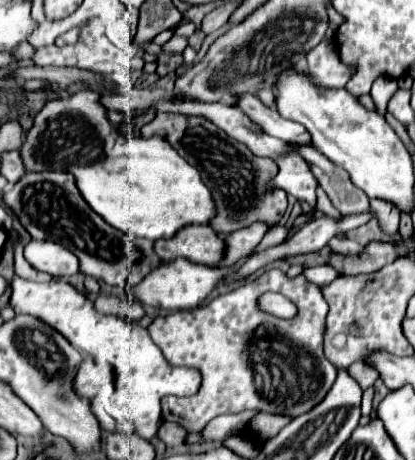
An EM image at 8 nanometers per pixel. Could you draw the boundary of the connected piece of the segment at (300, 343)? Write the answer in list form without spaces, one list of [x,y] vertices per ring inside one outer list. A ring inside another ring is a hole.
[[[269,269],[255,281],[241,285],[229,293],[217,295],[211,301],[203,303],[199,309],[177,311],[165,317],[155,317],[147,327],[153,343],[163,351],[165,359],[175,367],[193,367],[201,371],[201,387],[191,397],[163,397],[163,421],[175,421],[187,431],[201,431],[213,417],[225,413],[241,413],[241,411],[257,411],[257,413],[273,413],[287,415],[291,419],[311,411],[319,405],[335,383],[337,369],[323,355],[323,337],[325,337],[325,317],[327,317],[327,301],[321,293],[321,287],[307,281],[305,275],[287,277],[281,269]],[[267,293],[281,293],[289,301],[297,305],[297,315],[293,319],[279,319],[267,315],[257,307],[257,299]]]

